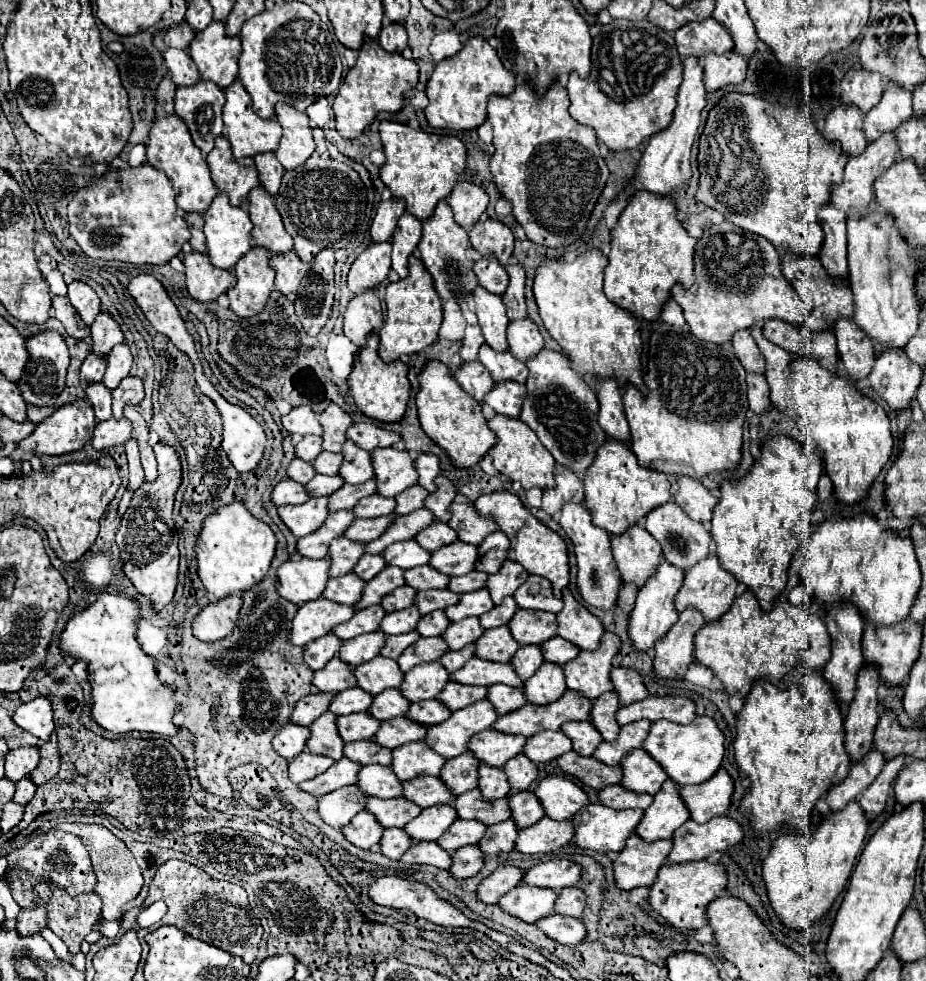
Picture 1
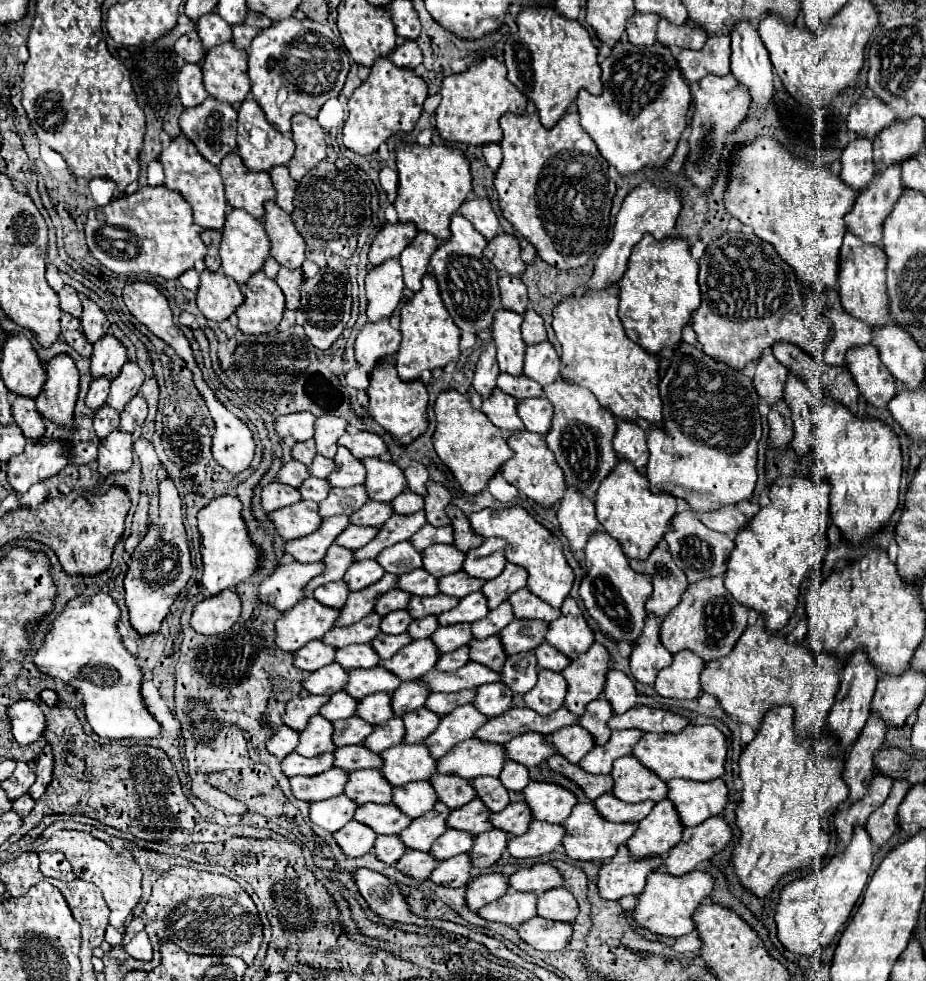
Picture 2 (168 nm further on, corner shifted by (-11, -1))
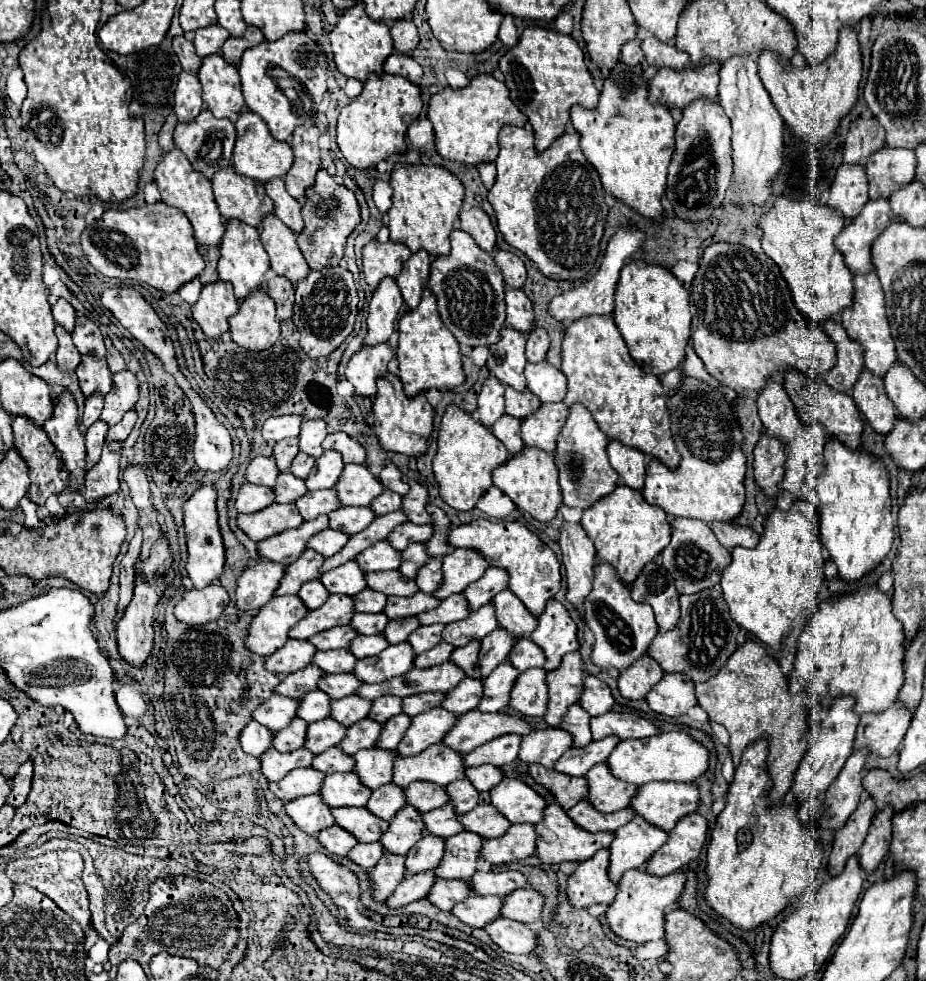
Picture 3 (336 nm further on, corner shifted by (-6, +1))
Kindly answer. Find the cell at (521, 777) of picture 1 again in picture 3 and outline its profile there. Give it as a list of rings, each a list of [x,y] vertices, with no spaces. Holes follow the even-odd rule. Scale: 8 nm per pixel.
[[[479,765],[467,769],[465,777],[473,783],[477,791],[491,791],[491,787],[495,787],[495,783],[503,779],[503,773],[495,765]]]

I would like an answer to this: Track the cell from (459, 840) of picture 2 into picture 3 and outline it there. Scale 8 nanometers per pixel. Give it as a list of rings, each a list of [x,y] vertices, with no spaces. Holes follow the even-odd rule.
[[[425,833],[419,843],[405,855],[407,875],[417,875],[423,871],[431,871],[439,865],[443,857],[443,839]]]

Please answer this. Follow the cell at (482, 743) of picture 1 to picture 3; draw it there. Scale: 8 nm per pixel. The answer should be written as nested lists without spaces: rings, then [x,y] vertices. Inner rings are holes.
[[[435,743],[413,757],[395,757],[393,785],[405,789],[413,781],[429,781],[445,787],[447,783],[465,777],[461,753]]]

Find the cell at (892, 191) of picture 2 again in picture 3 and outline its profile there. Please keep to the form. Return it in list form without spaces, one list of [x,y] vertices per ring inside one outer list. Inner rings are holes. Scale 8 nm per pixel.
[[[887,199],[869,201],[857,219],[845,225],[841,235],[835,239],[837,249],[845,257],[845,265],[853,273],[867,273],[873,269],[871,245],[891,223],[891,209]]]

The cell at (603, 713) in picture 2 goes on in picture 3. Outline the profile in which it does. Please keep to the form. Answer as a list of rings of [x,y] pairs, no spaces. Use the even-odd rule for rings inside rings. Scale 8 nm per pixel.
[[[579,703],[569,707],[569,713],[563,715],[561,719],[561,729],[571,733],[573,737],[573,747],[585,747],[587,743],[591,743],[591,731],[589,731],[589,715],[587,711],[583,711],[583,707]]]

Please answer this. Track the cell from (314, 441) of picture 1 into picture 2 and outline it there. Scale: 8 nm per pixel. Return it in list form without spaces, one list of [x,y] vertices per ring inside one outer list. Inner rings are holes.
[[[308,439],[308,441],[296,443],[292,449],[292,457],[304,465],[312,465],[312,457],[316,457],[316,441]]]

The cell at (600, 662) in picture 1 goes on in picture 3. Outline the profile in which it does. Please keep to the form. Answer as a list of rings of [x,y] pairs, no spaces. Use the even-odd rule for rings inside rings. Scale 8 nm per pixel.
[[[577,651],[567,653],[561,665],[555,671],[547,673],[547,689],[549,703],[543,721],[549,727],[559,727],[563,713],[567,713],[567,707],[577,703],[579,693],[583,691],[583,661]]]

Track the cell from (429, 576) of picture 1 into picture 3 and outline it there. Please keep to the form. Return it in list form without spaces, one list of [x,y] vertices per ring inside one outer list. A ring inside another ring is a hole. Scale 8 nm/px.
[[[377,571],[377,573],[365,573],[367,587],[373,591],[379,591],[383,595],[399,595],[409,597],[419,591],[413,579],[403,577],[399,571]]]

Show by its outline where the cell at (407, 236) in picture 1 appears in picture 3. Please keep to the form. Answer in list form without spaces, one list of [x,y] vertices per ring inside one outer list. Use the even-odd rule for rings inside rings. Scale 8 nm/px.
[[[421,249],[409,257],[409,261],[403,265],[401,275],[397,277],[397,285],[409,309],[415,309],[421,301],[421,295],[429,279],[429,265],[431,265],[429,253]]]

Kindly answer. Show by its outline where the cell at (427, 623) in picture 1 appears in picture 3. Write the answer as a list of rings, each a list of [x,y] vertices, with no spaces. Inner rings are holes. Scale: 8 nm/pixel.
[[[405,617],[405,619],[393,619],[387,623],[387,627],[383,629],[383,637],[389,643],[401,643],[409,637],[411,631],[415,631],[419,627],[419,621],[415,617]]]

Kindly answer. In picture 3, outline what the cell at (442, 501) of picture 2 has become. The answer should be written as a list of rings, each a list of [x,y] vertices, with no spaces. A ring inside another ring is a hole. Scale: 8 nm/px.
[[[403,477],[403,481],[407,481],[409,491],[407,495],[403,495],[403,513],[407,515],[407,521],[415,523],[415,525],[423,525],[423,523],[431,523],[431,517],[425,511],[427,505],[427,489],[421,487],[417,481],[411,481],[407,477]]]

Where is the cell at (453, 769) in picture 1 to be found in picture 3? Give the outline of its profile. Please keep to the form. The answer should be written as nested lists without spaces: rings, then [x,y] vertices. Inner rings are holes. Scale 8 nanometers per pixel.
[[[415,781],[403,789],[407,805],[413,805],[419,813],[431,811],[435,807],[441,807],[449,803],[447,791],[435,783],[425,783],[425,781]]]

